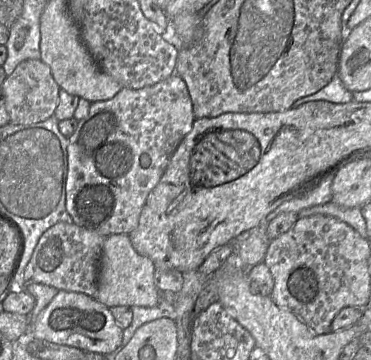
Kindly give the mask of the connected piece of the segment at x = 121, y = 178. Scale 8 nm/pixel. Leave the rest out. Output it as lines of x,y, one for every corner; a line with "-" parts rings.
173,74
163,81
141,89
131,89
123,87
114,97
109,100
91,102
88,114
78,121
75,131
68,138
68,173
65,186
65,206
67,213
73,220
73,223
104,237
108,237
113,234
128,235
133,232
138,227
141,212
145,206
150,192
159,183
173,153
175,152
181,141
191,131
194,120
195,117
193,114
192,101
186,83
177,74

